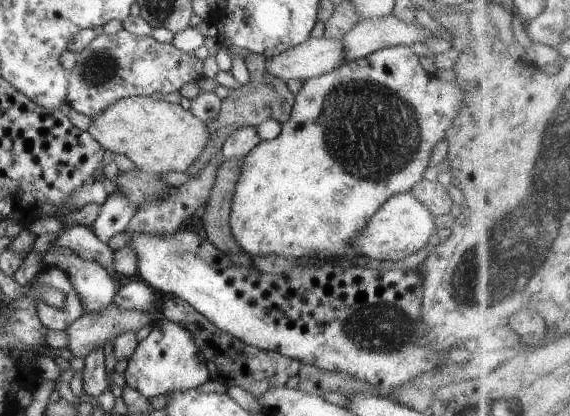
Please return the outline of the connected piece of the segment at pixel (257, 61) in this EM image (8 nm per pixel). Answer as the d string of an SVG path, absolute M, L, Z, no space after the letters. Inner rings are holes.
M249 53L243 60L249 71L250 81L244 86L233 89L227 97L222 99L221 110L219 114L206 122L211 136L209 136L209 144L205 146L205 150L201 151L201 156L195 160L195 164L199 164L199 168L203 170L209 160L221 152L221 147L225 144L225 140L239 128L246 126L257 127L261 122L267 119L273 119L281 125L289 120L291 109L295 100L295 95L289 90L287 81L281 80L275 76L271 76L267 72L268 58L263 55Z

